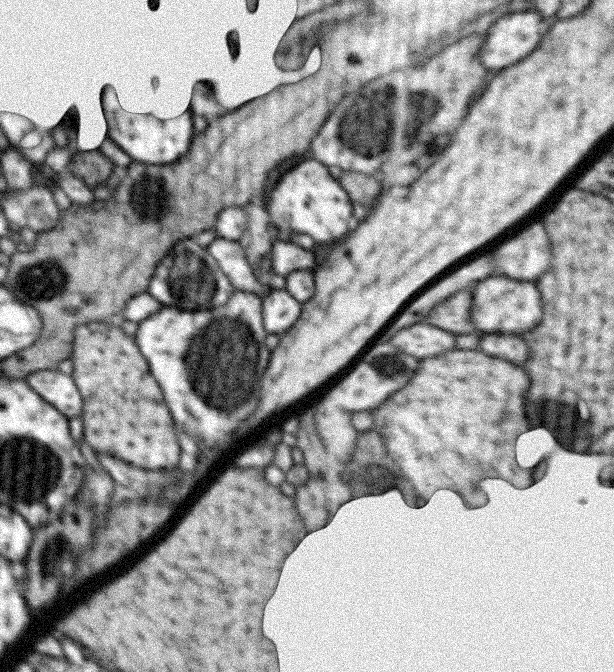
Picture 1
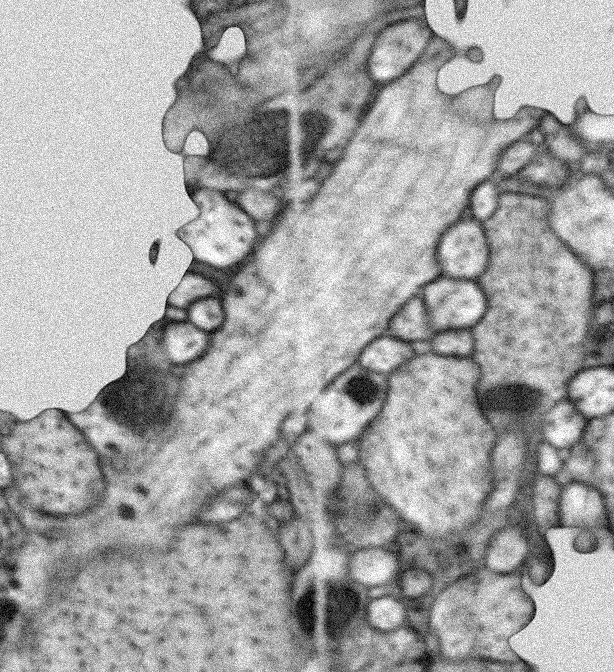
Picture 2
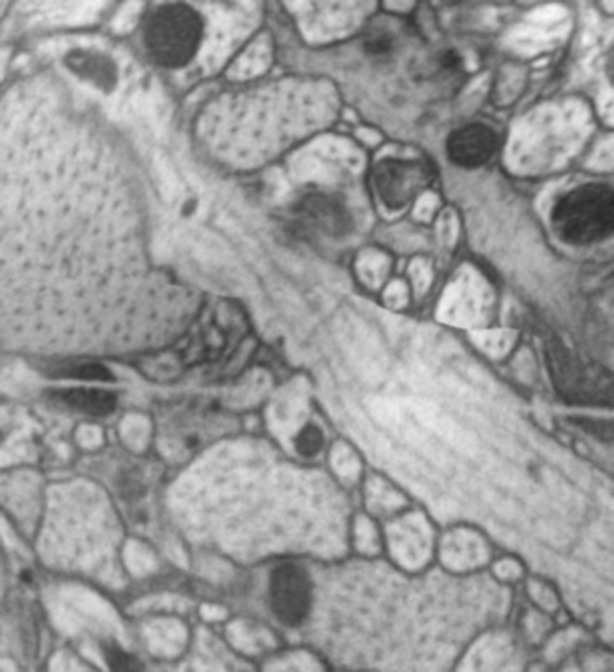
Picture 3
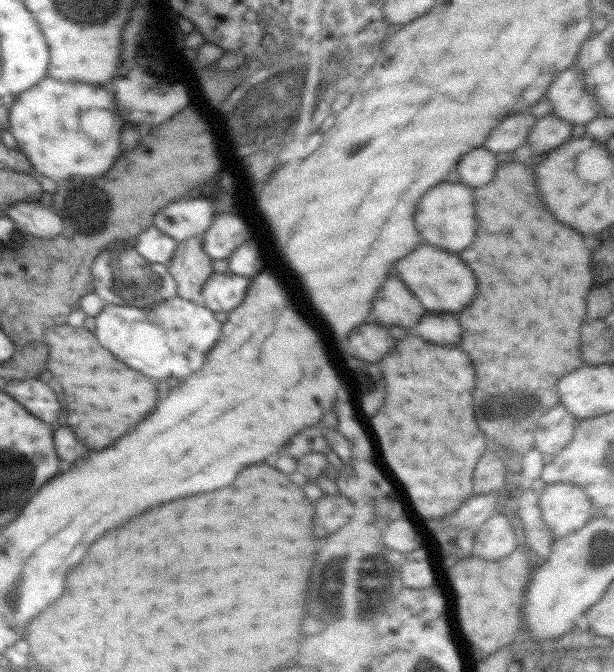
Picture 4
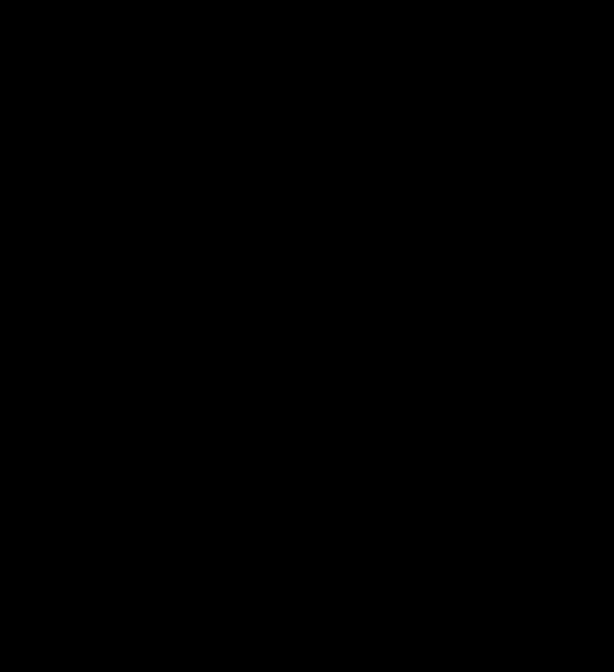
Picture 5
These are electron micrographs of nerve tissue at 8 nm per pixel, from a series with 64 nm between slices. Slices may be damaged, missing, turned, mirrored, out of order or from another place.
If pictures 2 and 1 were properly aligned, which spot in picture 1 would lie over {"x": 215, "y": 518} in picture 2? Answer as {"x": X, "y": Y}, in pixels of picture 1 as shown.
{"x": 251, "y": 463}

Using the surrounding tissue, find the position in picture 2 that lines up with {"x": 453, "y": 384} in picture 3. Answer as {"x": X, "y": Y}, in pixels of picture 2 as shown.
{"x": 282, "y": 274}

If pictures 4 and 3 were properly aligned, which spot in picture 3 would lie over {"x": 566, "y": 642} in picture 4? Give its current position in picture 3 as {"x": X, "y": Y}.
{"x": 45, "y": 622}

